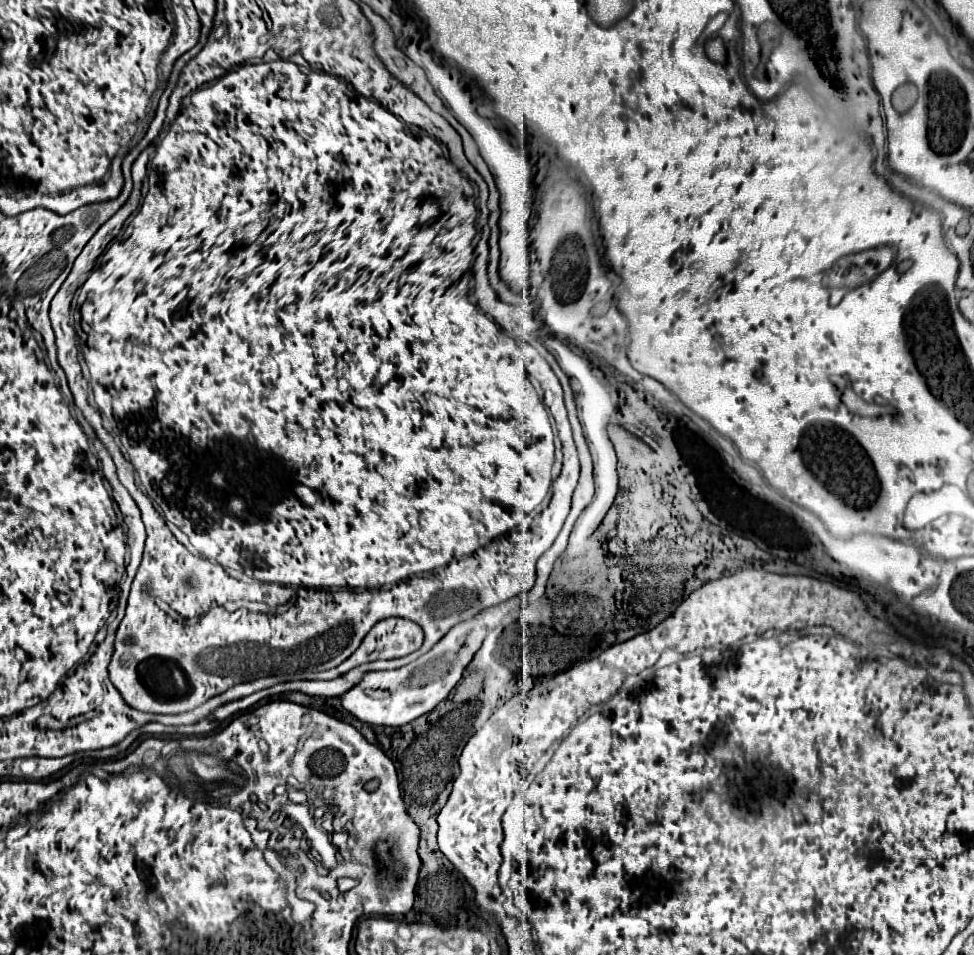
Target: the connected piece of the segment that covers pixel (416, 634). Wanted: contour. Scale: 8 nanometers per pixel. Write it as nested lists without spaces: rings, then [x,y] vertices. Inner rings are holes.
[[[400,617],[392,619],[394,619],[394,659],[410,655],[416,649],[420,649],[424,641],[424,631],[414,621],[406,621]]]

